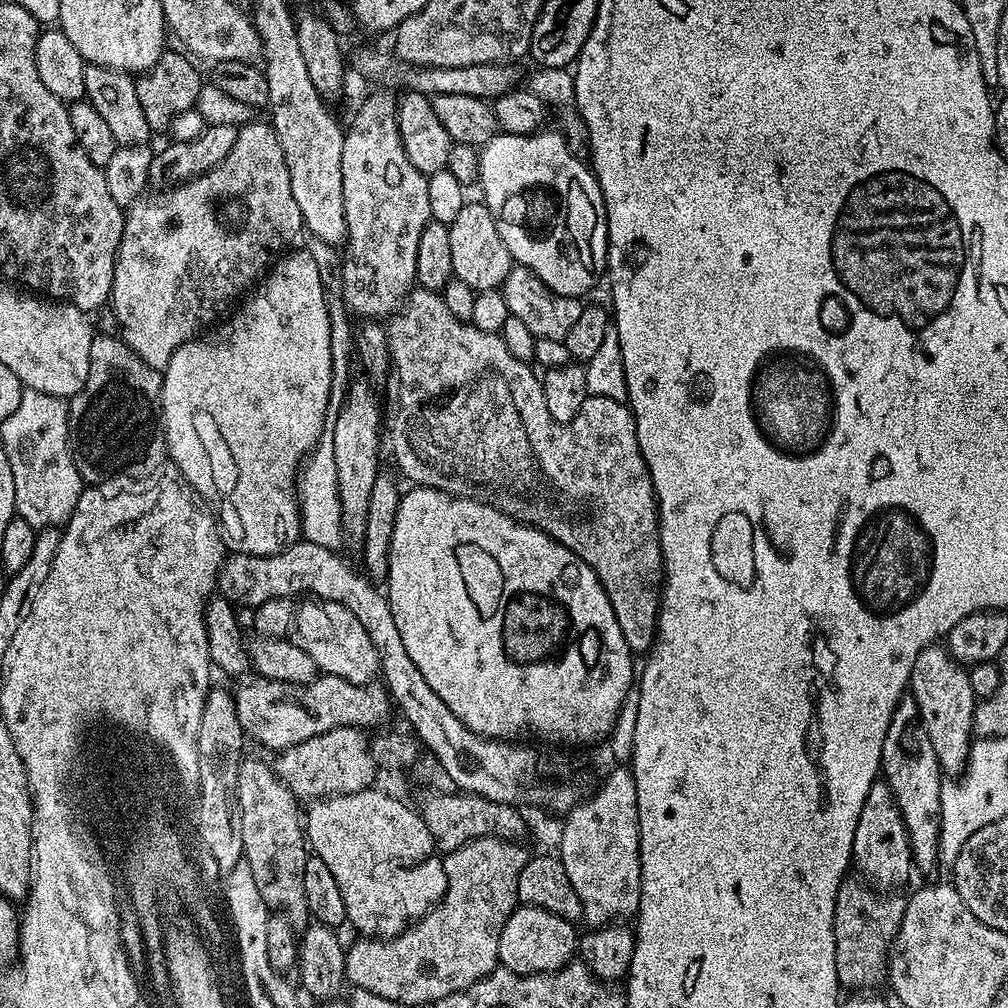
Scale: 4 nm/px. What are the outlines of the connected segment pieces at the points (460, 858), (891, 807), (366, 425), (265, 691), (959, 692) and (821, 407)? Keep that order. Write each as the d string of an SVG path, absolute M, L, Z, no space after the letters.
M471 840L443 857L446 870L446 890L444 898L423 919L415 921L400 936L390 940L379 938L356 938L346 948L344 971L347 983L356 988L365 988L382 998L397 1000L401 1006L420 1004L427 1006L430 1002L441 1000L474 986L482 978L495 972L498 958L498 938L502 934L502 926L506 926L506 918L518 906L518 874L522 874L522 866L530 858L525 845L511 840Z
M886 783L872 784L870 794L866 794L866 806L862 806L858 830L854 830L852 864L861 872L859 875L876 890L895 889L892 887L899 880L906 879L914 872L912 849L908 846L908 831L899 810L896 809L890 786Z
M359 374L350 384L348 406L342 411L334 424L334 430L330 432L332 449L335 454L335 469L338 470L339 502L340 513L343 520L344 540L347 543L361 545L366 530L366 515L370 506L371 491L374 490L374 478L380 471L380 410L372 390L371 377L366 374Z
M320 674L312 683L305 684L303 687L289 687L289 685L282 683L282 681L256 678L256 681L253 684L244 684L239 689L238 687L235 689L234 695L236 697L236 709L238 710L238 718L240 719L240 724L243 726L245 733L257 736L258 739L261 740L262 743L265 744L268 748L273 748L273 753L279 754L284 751L284 749L289 748L292 744L297 744L298 742L304 742L309 740L310 738L314 738L315 736L321 736L322 734L326 734L330 730L334 730L335 728L358 728L361 730L369 730L368 728L372 728L375 724L380 724L384 719L387 718L388 715L391 714L392 710L394 712L394 703L392 697L389 695L387 688L383 683L377 682L377 684L372 684L376 682L364 682L368 684L356 684L360 682L353 682L347 676L330 676L327 674Z
M926 647L918 654L912 667L910 696L916 701L916 711L920 713L920 720L934 746L941 773L948 778L961 775L968 765L968 755L974 743L972 715L976 713L978 703L968 672L953 662L943 647Z
M777 355L757 368L752 382L752 411L772 447L785 454L811 454L828 439L832 427L832 385L815 359L784 355Z

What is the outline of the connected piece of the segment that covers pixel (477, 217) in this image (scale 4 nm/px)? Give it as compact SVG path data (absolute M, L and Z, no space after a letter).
M482 202L465 203L458 218L448 225L450 230L450 255L454 262L453 277L475 292L495 292L503 289L506 278L514 266L510 250L506 250L506 242L502 242L502 234L498 234L498 226L490 214L490 210Z

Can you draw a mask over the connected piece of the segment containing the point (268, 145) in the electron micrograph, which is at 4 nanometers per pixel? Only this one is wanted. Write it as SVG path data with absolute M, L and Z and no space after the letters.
M249 122L237 131L234 146L230 150L230 154L226 154L226 158L221 164L215 164L209 172L203 172L195 180L187 181L181 187L184 189L164 208L165 214L168 215L168 221L161 228L155 228L152 225L152 212L148 208L136 206L127 213L124 221L124 237L120 243L120 248L116 251L116 269L112 279L110 305L112 304L113 310L116 311L116 320L120 323L118 332L124 343L129 344L134 350L134 354L138 354L138 358L142 358L142 362L146 362L152 368L157 370L164 369L170 362L170 358L179 344L183 344L185 340L192 339L201 330L215 325L267 273L277 257L289 247L287 244L299 234L300 228L302 232L304 218L302 213L299 212L298 204L294 200L290 175L286 168L286 160L283 158L282 145L278 140L278 134L275 133L271 123L256 123Z

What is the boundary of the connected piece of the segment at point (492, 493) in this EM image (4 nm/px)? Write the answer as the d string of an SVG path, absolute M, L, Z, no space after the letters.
M417 287L409 291L404 307L391 317L386 328L388 349L392 355L394 377L400 383L400 396L404 399L404 429L392 436L392 450L396 454L396 464L406 479L412 480L413 485L422 488L437 488L449 492L452 496L460 496L463 500L481 500L505 512L522 524L542 530L550 538L554 538L562 546L566 546L582 562L586 562L596 571L596 577L610 598L610 606L618 618L618 626L622 626L622 638L626 638L628 648L634 654L640 654L653 647L658 636L658 621L660 618L660 598L662 585L666 579L666 561L660 549L660 522L658 519L658 501L652 485L652 475L644 461L642 450L638 446L636 420L632 417L632 409L627 403L614 398L598 398L589 396L582 402L582 410L578 410L578 418L569 424L559 424L550 418L550 410L546 410L546 402L540 385L541 377L531 372L525 361L514 358L510 350L506 350L506 342L494 332L483 332L474 327L471 322L454 318L450 310L446 310L443 295Z

